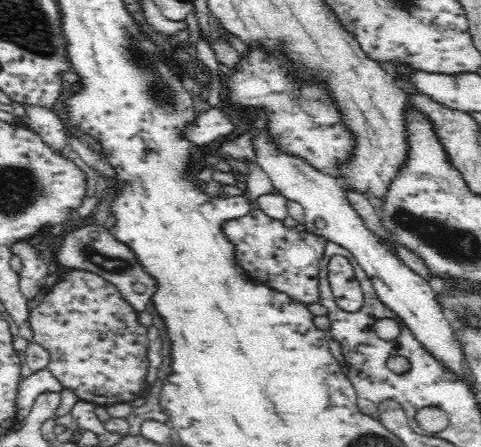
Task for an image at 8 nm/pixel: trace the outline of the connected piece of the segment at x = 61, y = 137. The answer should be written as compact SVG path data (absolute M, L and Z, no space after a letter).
M34 104L23 105L27 112L26 128L29 128L50 152L59 153L67 144L68 136L64 133L64 125L49 109Z

